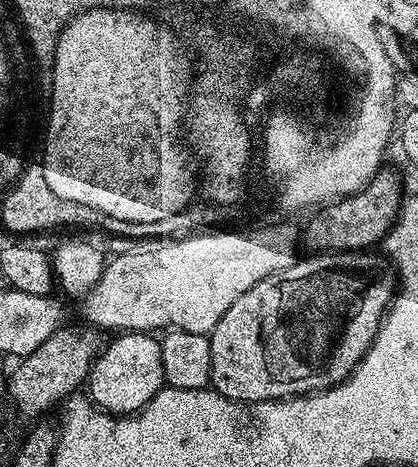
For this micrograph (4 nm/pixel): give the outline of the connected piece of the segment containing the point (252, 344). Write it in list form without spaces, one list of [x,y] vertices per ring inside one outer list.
[[[356,250],[354,252],[324,252],[322,254],[307,254],[307,257],[296,259],[277,276],[266,276],[257,286],[245,290],[225,314],[221,314],[221,322],[209,333],[211,337],[211,383],[210,387],[218,392],[224,400],[248,400],[254,406],[264,400],[289,400],[292,396],[310,396],[342,384],[350,376],[351,371],[363,360],[364,354],[371,348],[379,325],[383,323],[387,309],[391,307],[397,295],[397,276],[392,265],[382,255],[374,256],[371,250]]]

